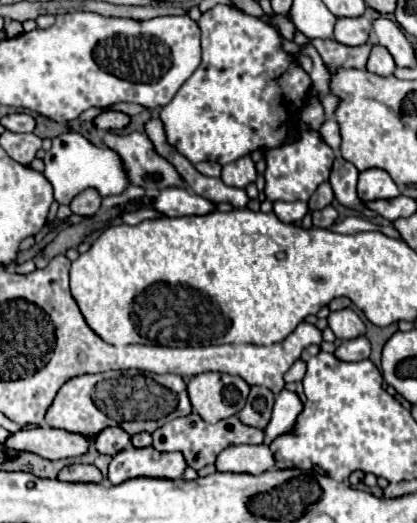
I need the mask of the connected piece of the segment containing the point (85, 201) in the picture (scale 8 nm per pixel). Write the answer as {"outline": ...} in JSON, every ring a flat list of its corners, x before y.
{"outline":[[87,188,83,192,79,192,73,202,71,202,71,210,73,214,79,214,79,216,93,216,99,206,101,206,101,194,95,190,95,188]]}

